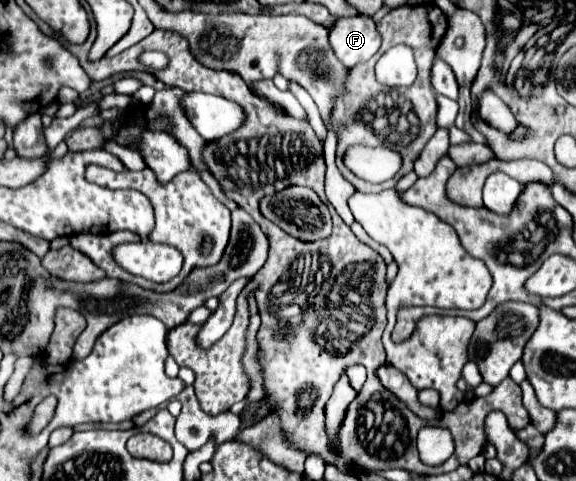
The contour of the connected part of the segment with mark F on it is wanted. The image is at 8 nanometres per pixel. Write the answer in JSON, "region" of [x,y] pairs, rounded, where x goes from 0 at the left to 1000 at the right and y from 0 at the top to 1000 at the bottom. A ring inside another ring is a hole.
{"region":[[[639,33],[587,37],[573,58],[569,83],[583,121],[604,141],[642,125],[660,100],[660,71]]]}

